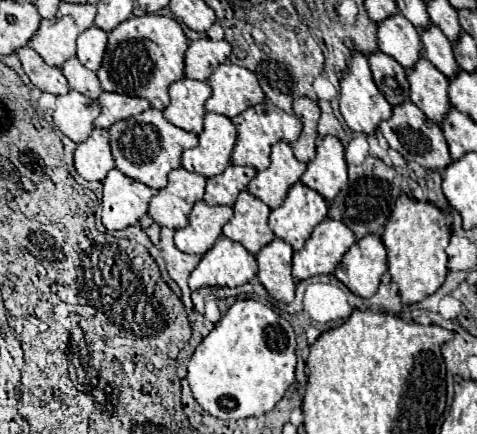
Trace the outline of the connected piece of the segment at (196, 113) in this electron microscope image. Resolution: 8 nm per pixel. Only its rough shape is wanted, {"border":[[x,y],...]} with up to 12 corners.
{"border":[[208,82],[170,84],[164,118],[192,134],[204,124]]}

